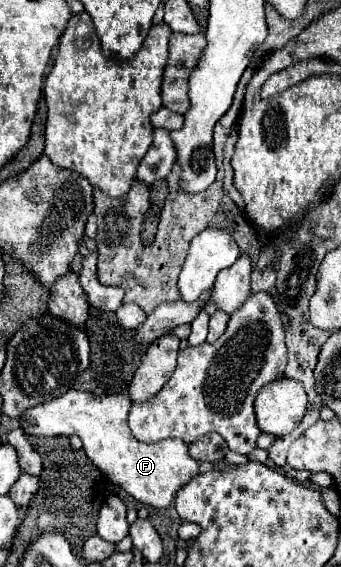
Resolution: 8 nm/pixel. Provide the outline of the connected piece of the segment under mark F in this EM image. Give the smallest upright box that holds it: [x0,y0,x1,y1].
[20,390,198,508]

